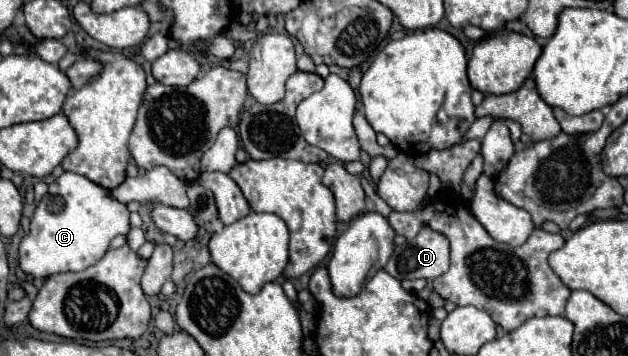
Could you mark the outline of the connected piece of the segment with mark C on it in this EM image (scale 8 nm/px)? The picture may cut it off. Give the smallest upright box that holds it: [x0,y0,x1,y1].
[18,172,128,280]

